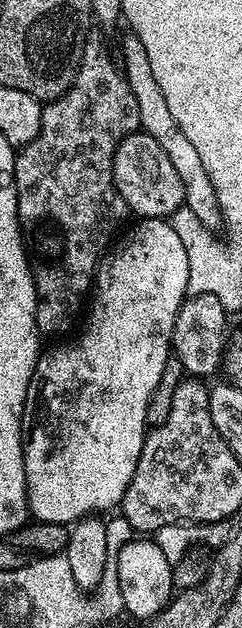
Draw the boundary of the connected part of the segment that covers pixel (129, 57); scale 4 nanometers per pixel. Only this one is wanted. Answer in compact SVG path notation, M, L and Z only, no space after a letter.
M126 34L126 37L123 38L120 64L124 69L128 86L136 98L136 110L140 110L141 131L156 138L156 142L160 142L164 154L168 154L168 162L172 162L172 166L176 169L176 174L184 186L184 206L197 218L203 229L221 229L223 227L222 211L218 206L212 178L208 178L208 170L204 170L204 164L200 162L200 156L196 154L196 150L192 150L192 142L188 142L188 138L184 138L184 134L176 126L176 118L172 118L172 112L168 110L168 104L164 102L164 94L160 94L160 86L152 74L152 66L148 63L148 54L144 54L144 46L137 36Z

